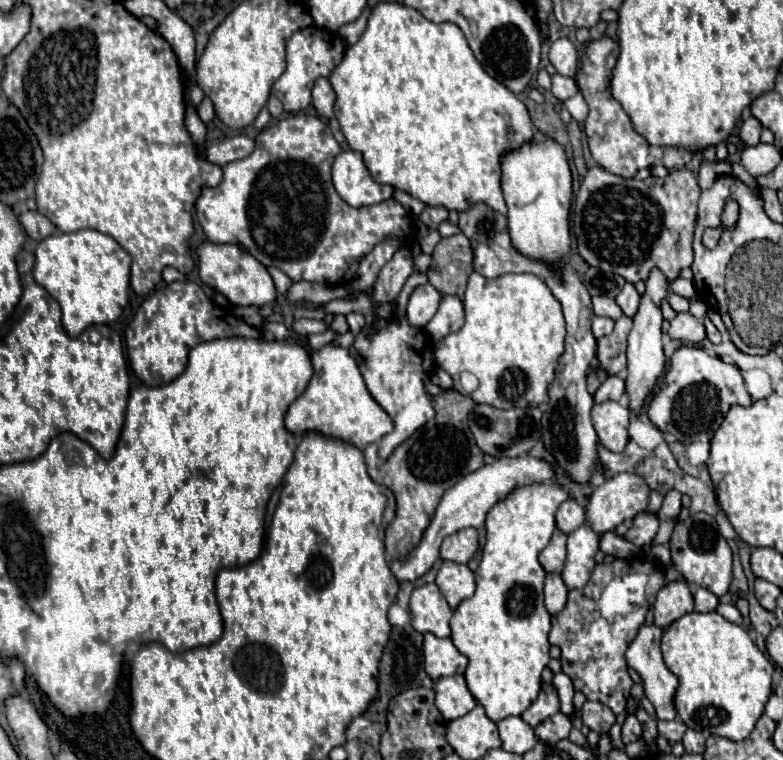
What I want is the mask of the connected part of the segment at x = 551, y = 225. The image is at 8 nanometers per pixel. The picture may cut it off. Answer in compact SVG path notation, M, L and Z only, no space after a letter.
M545 136L533 138L531 142L525 142L523 146L509 150L501 156L501 186L505 194L505 202L509 206L509 234L515 248L521 248L525 256L541 256L541 260L563 260L563 256L571 248L571 236L569 236L569 208L571 208L571 172L567 164L567 156L563 146Z

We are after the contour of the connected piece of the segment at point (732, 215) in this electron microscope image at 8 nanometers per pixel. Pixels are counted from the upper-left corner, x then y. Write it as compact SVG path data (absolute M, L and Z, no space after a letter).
M729 198L729 202L727 202L727 228L733 230L737 220L739 220L739 206L737 206L735 200Z

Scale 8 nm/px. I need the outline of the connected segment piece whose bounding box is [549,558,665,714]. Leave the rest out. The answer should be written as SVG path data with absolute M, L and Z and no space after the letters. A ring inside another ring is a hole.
M616 558L611 564L596 564L590 579L585 588L569 592L563 612L559 612L551 620L549 642L561 648L563 674L571 678L575 690L583 692L587 700L603 702L615 714L621 714L625 712L627 696L633 688L633 680L625 664L625 648L629 646L629 640L633 640L633 636L637 634L637 628L645 622L649 609L654 605L655 594L665 586L665 576L661 568L643 558ZM627 574L647 574L649 582L645 586L645 602L627 614L617 614L609 624L599 612L599 598L613 578Z

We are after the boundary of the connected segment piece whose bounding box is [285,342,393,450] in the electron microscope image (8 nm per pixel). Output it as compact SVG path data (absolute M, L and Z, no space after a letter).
M329 342L319 350L313 350L311 360L315 370L313 378L309 380L305 392L289 406L285 416L287 430L297 436L301 436L305 430L317 430L325 436L351 442L361 450L371 442L379 442L385 434L393 430L393 420L369 394L357 360L347 348Z

